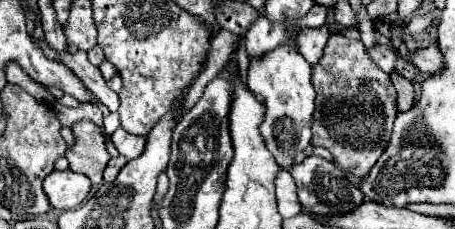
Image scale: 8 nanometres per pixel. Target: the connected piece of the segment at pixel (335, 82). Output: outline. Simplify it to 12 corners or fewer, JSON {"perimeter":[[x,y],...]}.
{"perimeter":[[331,35],[311,145],[365,177],[397,117],[389,75]]}

